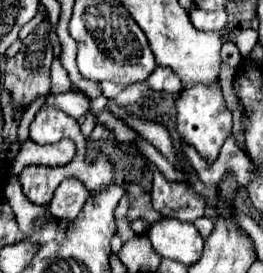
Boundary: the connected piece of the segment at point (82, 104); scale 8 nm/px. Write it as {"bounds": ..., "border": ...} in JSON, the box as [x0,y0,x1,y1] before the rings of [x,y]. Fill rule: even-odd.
{"bounds":[46,92,88,118],"border":[[[64,92],[64,94],[48,94],[46,96],[46,106],[54,106],[72,118],[80,118],[88,110],[88,100],[82,94],[76,92]]]}

